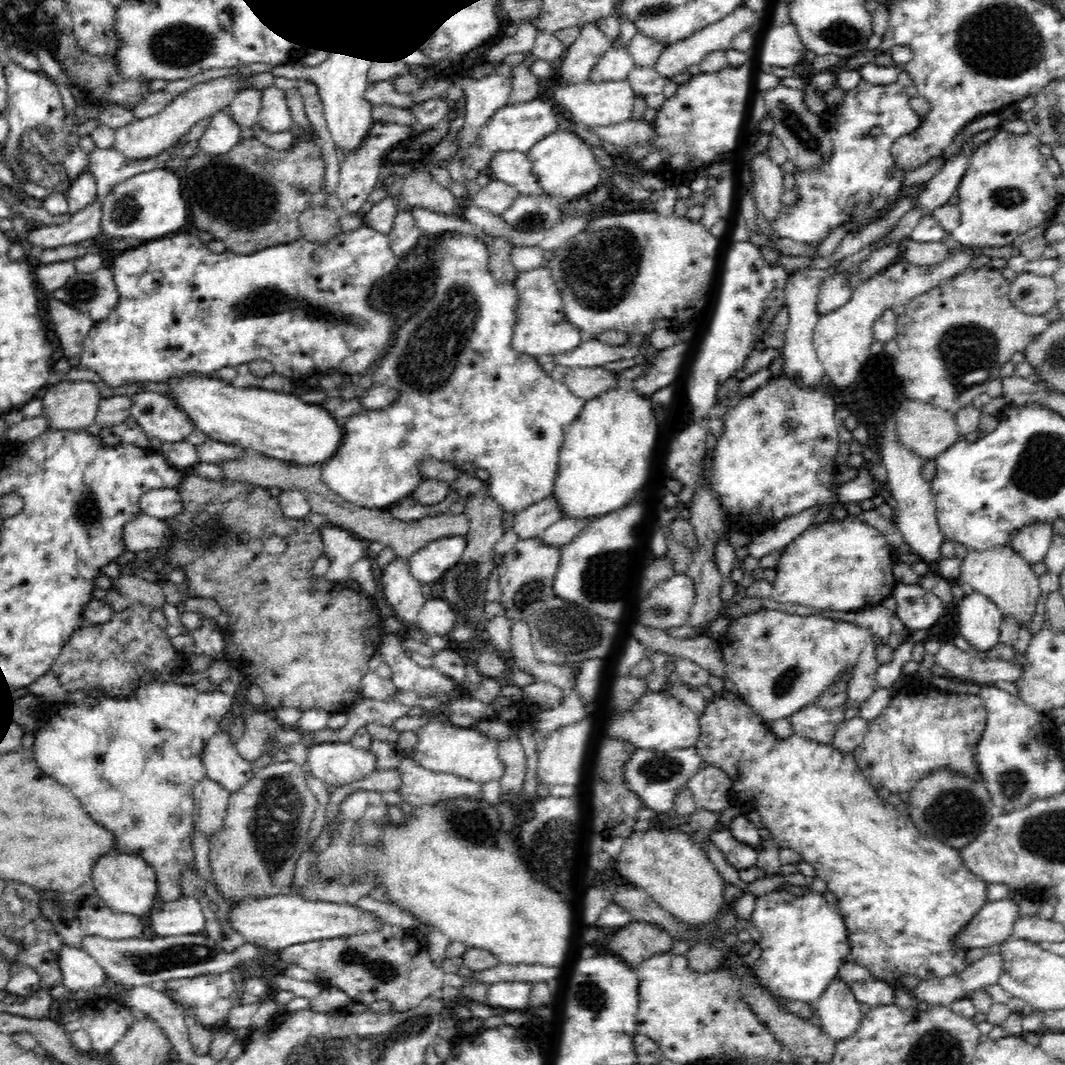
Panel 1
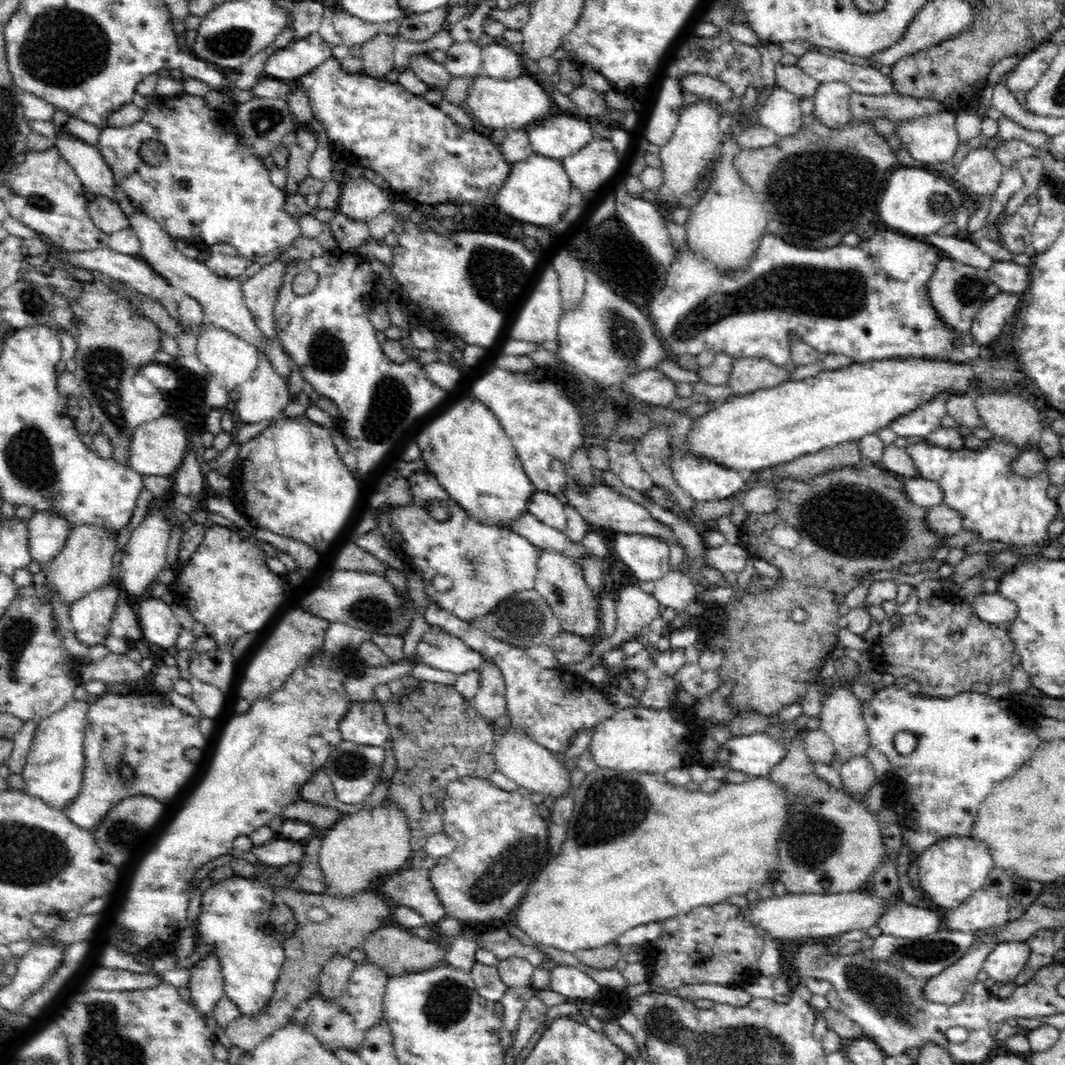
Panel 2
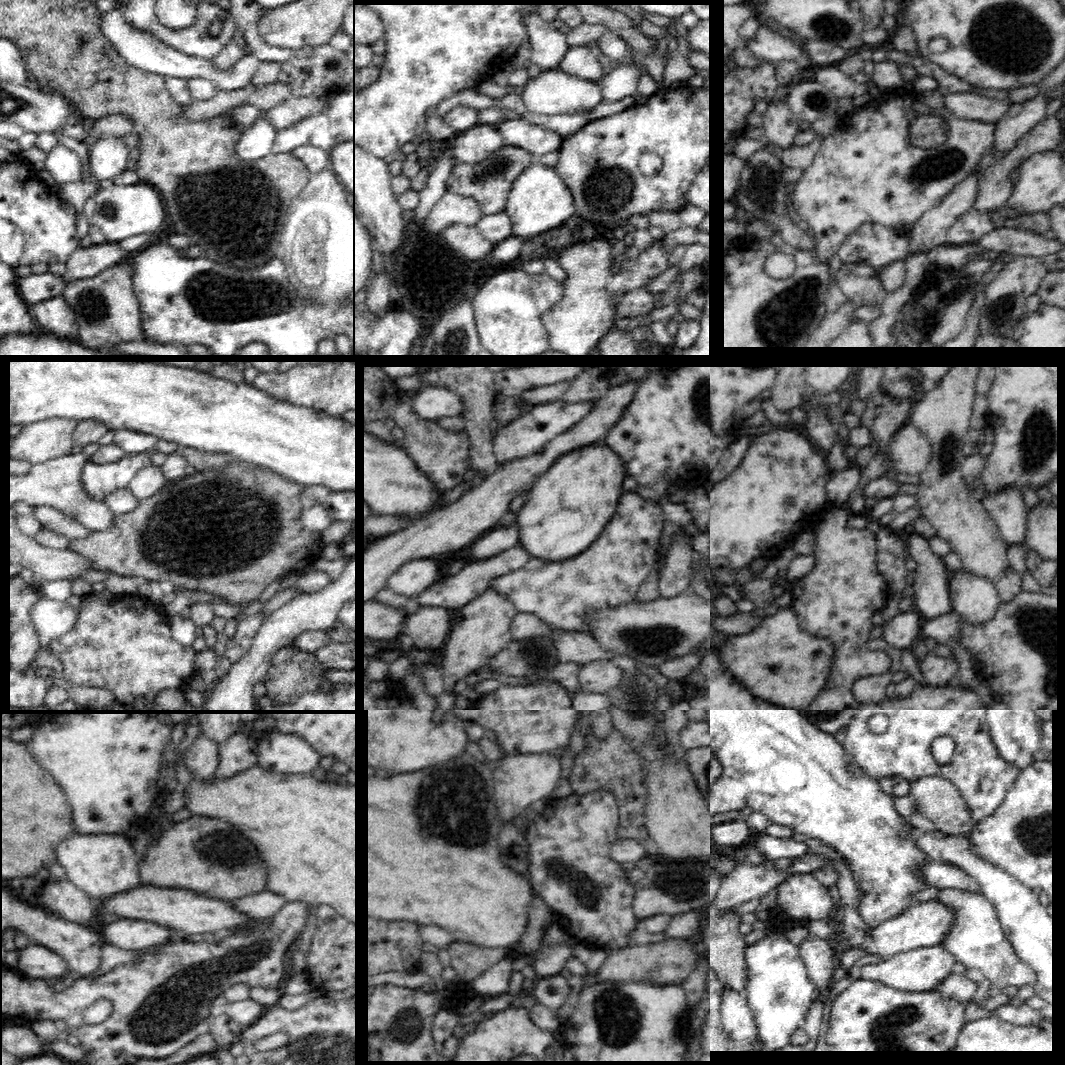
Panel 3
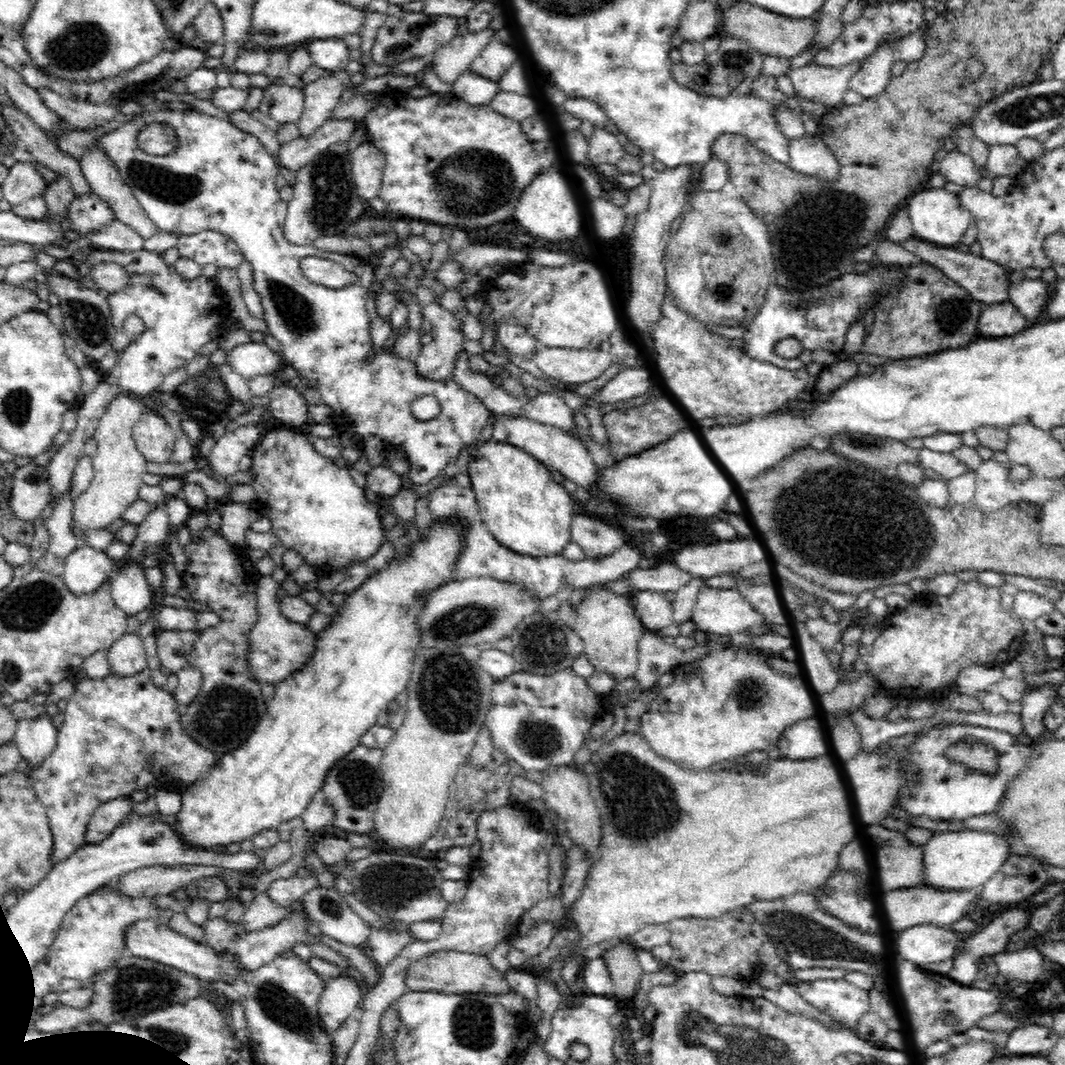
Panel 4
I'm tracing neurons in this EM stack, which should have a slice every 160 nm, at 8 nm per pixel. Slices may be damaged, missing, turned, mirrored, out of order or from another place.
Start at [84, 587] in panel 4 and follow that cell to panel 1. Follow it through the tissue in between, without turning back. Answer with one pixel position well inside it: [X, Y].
[980, 622]

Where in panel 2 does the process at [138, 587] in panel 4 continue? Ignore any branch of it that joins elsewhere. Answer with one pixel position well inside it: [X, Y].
[144, 559]

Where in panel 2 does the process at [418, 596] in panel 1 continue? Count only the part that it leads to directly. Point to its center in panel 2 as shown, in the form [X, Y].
[674, 590]

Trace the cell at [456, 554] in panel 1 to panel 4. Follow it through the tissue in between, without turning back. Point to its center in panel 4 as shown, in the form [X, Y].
[724, 558]

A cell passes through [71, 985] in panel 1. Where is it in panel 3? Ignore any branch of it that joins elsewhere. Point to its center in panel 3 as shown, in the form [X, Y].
[39, 962]

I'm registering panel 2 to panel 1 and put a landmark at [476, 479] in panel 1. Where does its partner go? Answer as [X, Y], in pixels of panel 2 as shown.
[594, 467]

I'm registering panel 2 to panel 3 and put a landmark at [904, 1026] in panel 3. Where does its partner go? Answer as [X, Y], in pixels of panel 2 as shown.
[125, 1025]

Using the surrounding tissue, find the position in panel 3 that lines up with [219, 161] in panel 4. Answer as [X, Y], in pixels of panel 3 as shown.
[864, 155]

